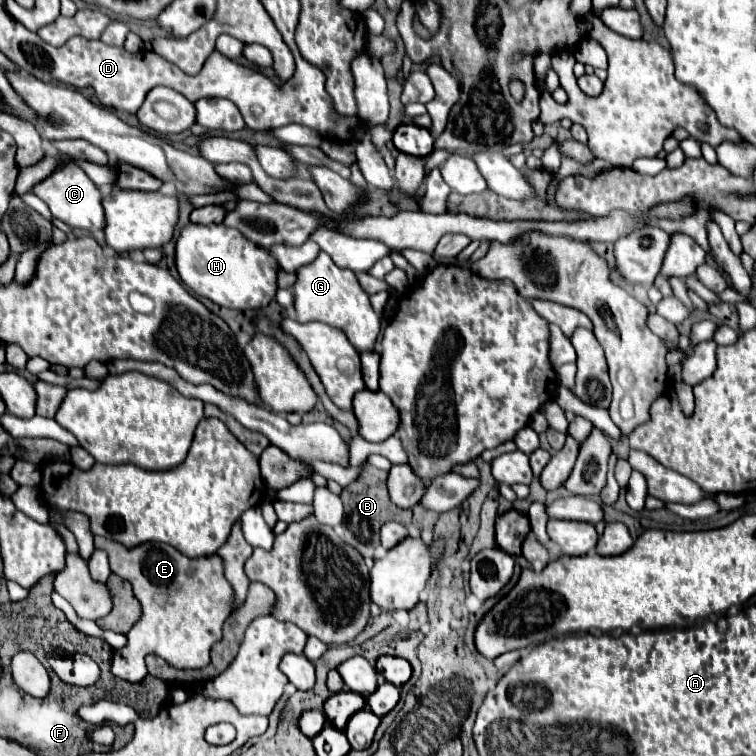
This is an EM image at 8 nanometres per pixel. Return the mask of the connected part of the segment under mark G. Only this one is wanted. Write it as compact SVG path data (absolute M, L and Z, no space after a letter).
M321 251L313 263L309 263L297 271L293 295L295 295L297 321L301 321L301 323L321 321L331 327L343 329L357 351L373 351L373 345L381 331L379 315L373 311L369 295L359 285L357 275L349 269L337 267L329 259L329 255L325 255L325 251Z

